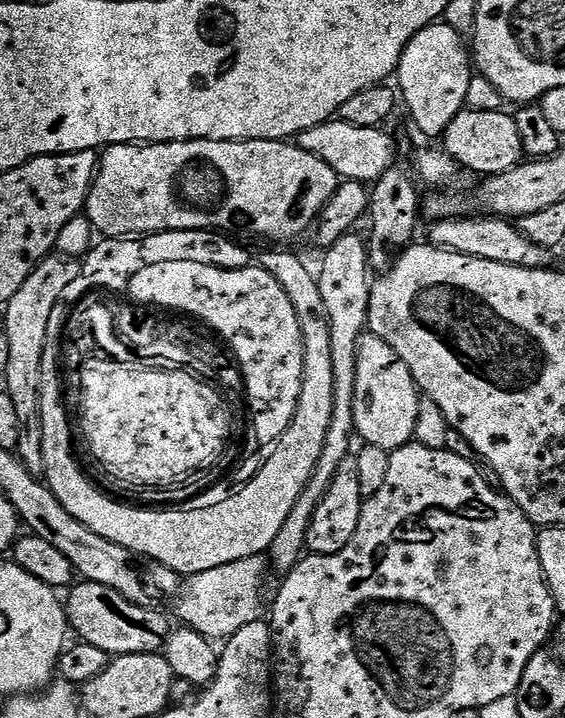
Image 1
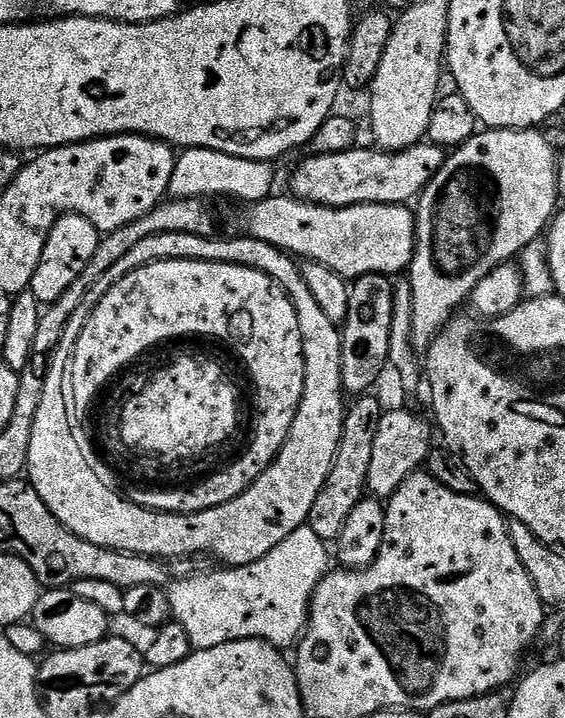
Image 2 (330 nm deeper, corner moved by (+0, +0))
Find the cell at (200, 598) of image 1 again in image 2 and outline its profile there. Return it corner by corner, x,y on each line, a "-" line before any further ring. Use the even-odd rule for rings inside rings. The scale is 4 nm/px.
307,526
299,528
258,562
224,566
221,572
205,576
173,579
166,588
171,619
186,630
196,650
239,640
265,640
275,648
291,649
308,626
308,608
318,582
330,571
328,560
330,564
325,540

